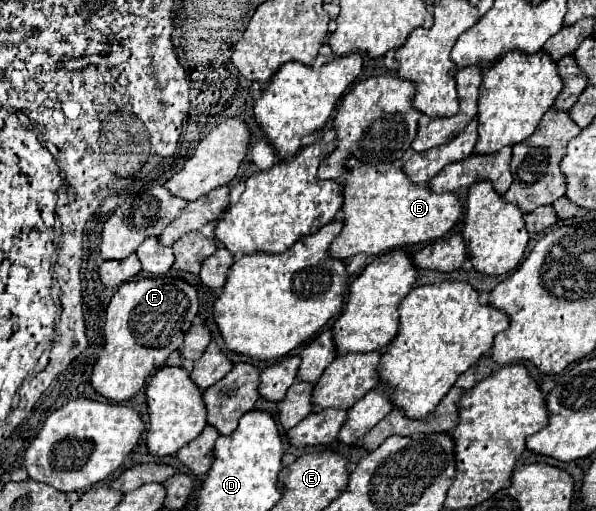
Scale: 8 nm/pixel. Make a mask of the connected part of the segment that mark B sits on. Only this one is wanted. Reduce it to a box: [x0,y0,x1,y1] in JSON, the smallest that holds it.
[330,157,464,261]

